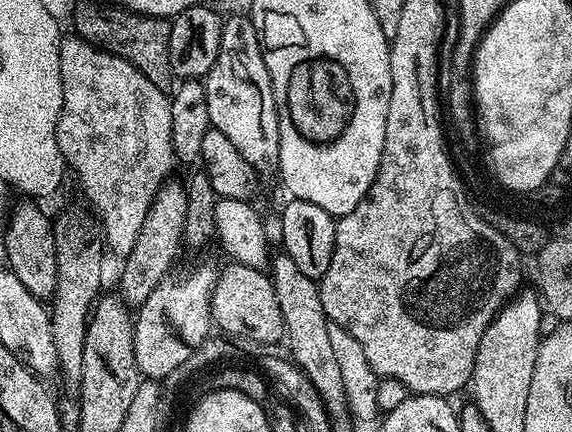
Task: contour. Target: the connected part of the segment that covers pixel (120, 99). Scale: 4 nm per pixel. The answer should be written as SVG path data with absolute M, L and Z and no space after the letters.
M76 35L63 40L60 65L64 103L57 121L57 146L97 211L95 214L107 250L111 250L118 259L125 259L132 251L157 191L169 180L172 165L176 163L172 143L171 98L131 61L90 45Z

